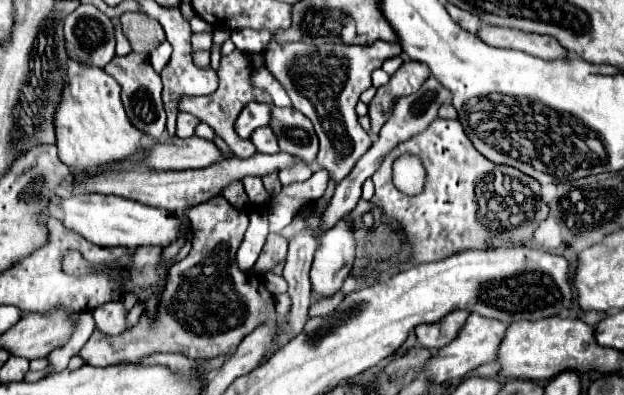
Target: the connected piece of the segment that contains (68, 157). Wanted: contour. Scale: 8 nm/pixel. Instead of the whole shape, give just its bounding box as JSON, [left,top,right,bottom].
[53,60,143,174]

